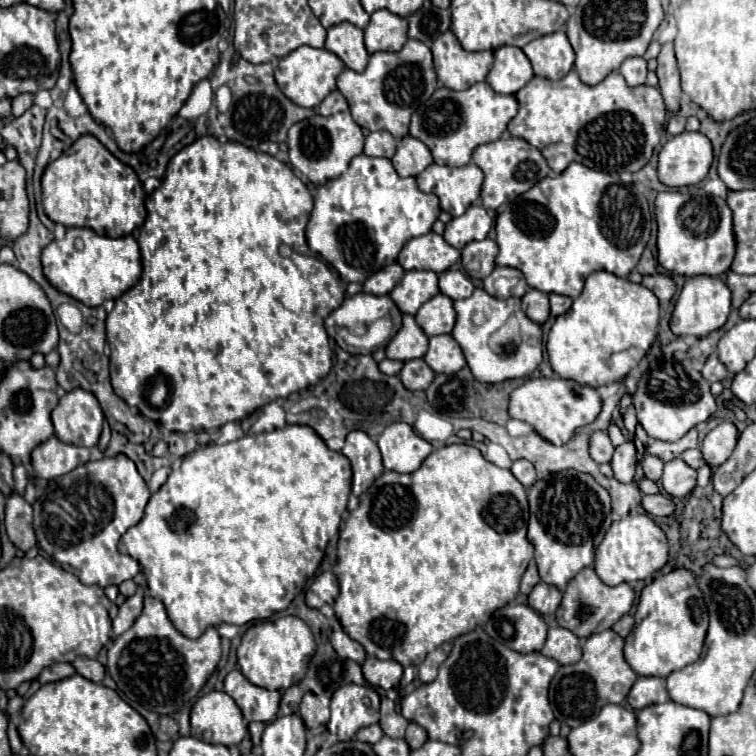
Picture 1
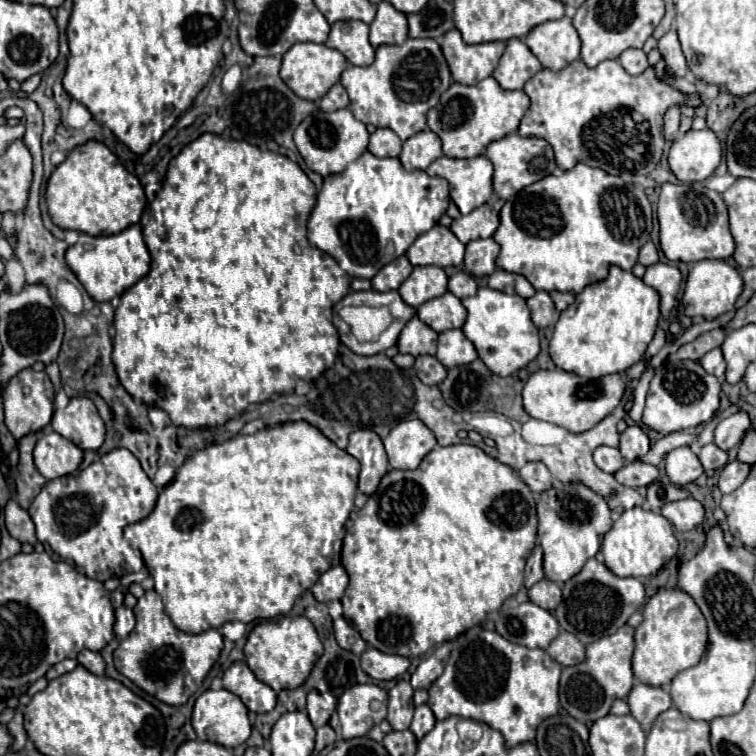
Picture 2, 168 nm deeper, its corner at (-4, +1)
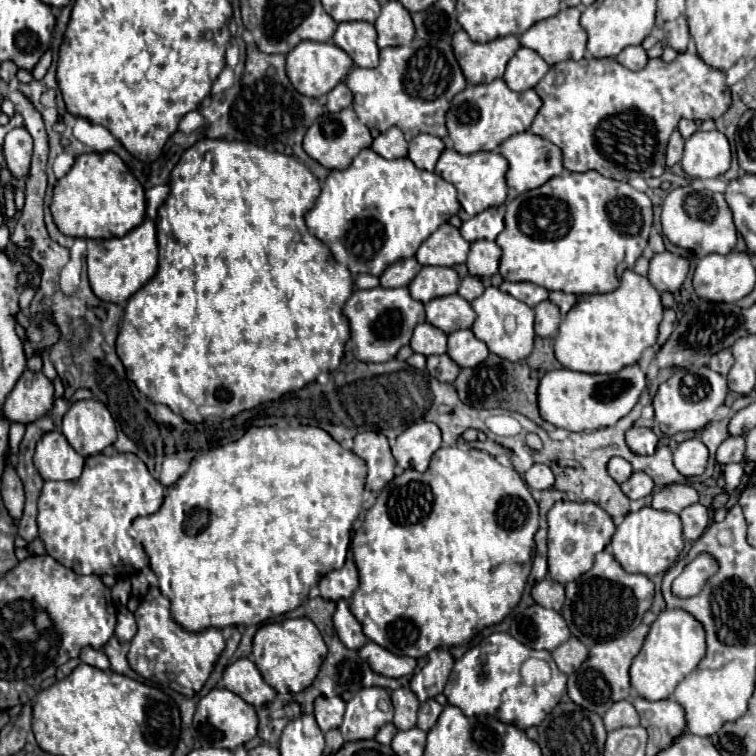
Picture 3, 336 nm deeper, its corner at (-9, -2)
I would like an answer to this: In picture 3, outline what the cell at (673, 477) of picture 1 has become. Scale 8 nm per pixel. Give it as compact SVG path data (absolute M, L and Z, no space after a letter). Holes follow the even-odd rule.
M688 438L674 450L674 466L684 476L704 474L708 464L708 448L700 438Z

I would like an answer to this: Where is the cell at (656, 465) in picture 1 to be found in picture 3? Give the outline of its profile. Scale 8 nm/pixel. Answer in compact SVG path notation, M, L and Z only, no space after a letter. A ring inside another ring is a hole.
M634 472L624 484L620 484L620 488L630 500L640 500L654 490L654 482L644 472Z

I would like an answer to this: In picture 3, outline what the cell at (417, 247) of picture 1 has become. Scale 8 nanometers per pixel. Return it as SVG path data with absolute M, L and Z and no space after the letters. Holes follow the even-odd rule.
M442 224L436 232L432 232L416 252L416 260L420 264L432 266L456 266L466 262L470 244L460 236L458 228L450 224Z

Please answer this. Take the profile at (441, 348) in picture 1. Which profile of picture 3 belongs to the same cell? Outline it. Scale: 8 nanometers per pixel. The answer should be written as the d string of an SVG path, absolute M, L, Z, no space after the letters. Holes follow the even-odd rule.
M456 330L448 336L448 356L460 366L476 366L490 354L488 346L478 340L472 330Z

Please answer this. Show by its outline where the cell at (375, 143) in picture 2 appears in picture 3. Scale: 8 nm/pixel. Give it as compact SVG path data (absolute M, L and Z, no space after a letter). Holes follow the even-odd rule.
M390 128L372 142L372 150L388 160L404 158L408 154L408 142L398 128Z

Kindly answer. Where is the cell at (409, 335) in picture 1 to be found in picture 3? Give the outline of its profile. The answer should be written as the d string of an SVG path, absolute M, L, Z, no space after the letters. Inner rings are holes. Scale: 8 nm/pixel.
M422 322L414 330L410 346L412 346L414 352L424 354L424 356L444 354L446 352L446 338L448 336L442 330L438 330L436 326L432 326L428 322Z

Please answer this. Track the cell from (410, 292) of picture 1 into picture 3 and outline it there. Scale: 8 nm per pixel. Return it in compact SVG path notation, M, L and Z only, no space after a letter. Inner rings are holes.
M422 266L422 270L416 274L414 282L410 282L410 294L412 298L420 302L430 302L432 298L454 294L460 286L460 276L454 268L444 266Z

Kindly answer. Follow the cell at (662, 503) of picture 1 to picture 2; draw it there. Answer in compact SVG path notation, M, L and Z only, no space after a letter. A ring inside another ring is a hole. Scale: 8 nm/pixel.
M695 499L671 501L661 507L661 515L669 519L679 531L691 531L703 521L703 505Z

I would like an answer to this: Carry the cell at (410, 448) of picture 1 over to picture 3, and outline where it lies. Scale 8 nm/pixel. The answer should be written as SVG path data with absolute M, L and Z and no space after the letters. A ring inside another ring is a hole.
M418 422L406 428L392 446L392 454L400 468L412 468L424 472L430 464L432 454L440 448L440 428L432 422Z

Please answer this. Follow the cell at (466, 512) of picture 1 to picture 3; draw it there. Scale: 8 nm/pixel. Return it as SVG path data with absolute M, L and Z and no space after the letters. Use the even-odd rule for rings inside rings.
M458 446L441 447L440 450L436 450L436 454L430 462L430 470L426 470L426 472L404 470L378 494L376 504L366 512L364 524L352 540L354 562L360 572L360 586L352 596L350 610L362 624L362 630L368 636L368 640L380 644L382 648L386 648L394 654L422 658L434 648L446 648L446 646L450 648L450 646L468 644L480 630L502 622L510 614L510 610L514 610L518 606L526 580L530 576L530 568L532 568L532 556L534 556L534 546L536 546L534 534L538 530L538 520L540 520L538 504L514 468L498 464L492 456L488 456L482 450L460 449Z

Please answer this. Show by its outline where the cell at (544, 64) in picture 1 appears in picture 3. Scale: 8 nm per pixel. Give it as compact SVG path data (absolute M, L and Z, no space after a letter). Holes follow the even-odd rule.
M562 8L556 16L532 24L520 36L520 44L538 52L550 66L568 58L582 60L586 30L580 26L580 10Z

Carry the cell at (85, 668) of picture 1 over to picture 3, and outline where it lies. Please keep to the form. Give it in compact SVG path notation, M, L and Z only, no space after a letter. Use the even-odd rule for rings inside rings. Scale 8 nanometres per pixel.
M90 646L82 648L82 654L80 654L80 660L82 660L84 664L90 664L90 666L96 666L96 668L100 668L100 670L108 670L108 668L110 668L110 662L108 662L106 654L104 654L102 650L94 650L94 648L90 648Z

